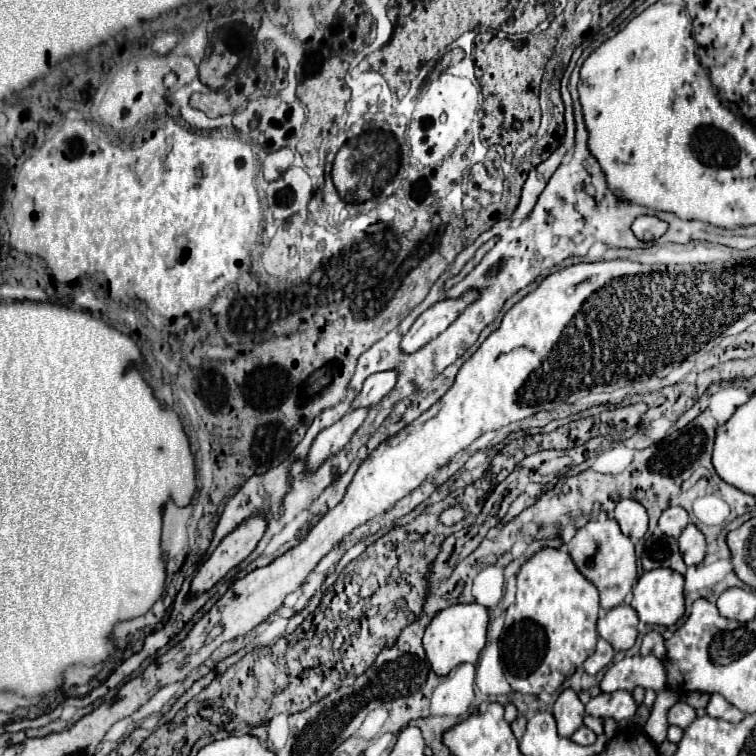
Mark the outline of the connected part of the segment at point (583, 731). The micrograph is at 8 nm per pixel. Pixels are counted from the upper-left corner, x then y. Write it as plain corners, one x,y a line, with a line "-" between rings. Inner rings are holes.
581,726
581,728
571,736
571,740
577,742
577,744
581,744
581,746
589,746
589,744
593,744
593,742
597,740
597,736
595,736
595,732
589,730
587,726

